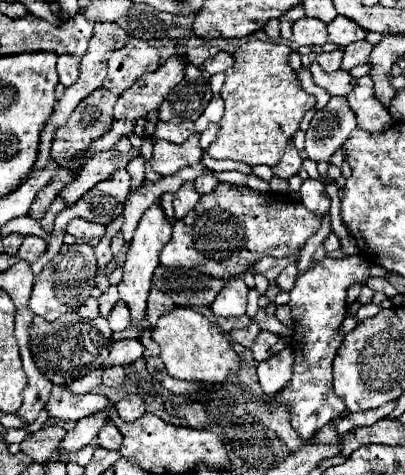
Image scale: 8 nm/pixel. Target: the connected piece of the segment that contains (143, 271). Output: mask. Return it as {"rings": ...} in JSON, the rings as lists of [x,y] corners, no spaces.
{"rings":[[[155,202],[151,208],[147,208],[143,212],[143,216],[139,220],[139,226],[133,234],[133,240],[131,240],[131,246],[129,246],[129,252],[127,252],[127,260],[123,264],[123,280],[117,284],[121,300],[131,310],[131,324],[139,324],[139,322],[145,320],[151,276],[153,276],[155,268],[159,266],[159,252],[169,242],[169,238],[171,238],[171,224],[165,220],[165,214],[163,214],[159,202]]]}

